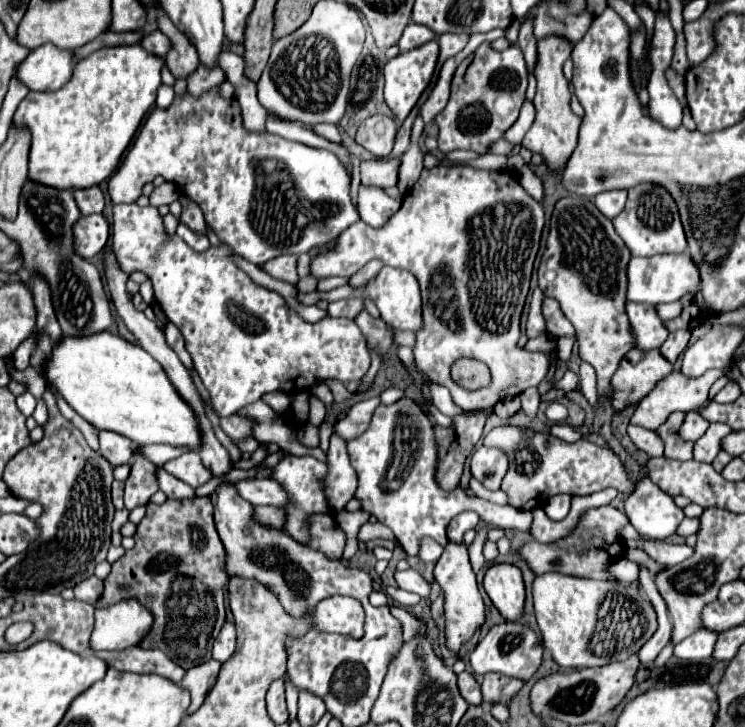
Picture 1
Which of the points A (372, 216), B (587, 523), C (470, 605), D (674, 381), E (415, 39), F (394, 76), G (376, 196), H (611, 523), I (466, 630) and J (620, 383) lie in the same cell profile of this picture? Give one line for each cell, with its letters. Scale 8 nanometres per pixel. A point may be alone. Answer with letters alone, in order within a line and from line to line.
A G
B H
C I
D
E
F
J

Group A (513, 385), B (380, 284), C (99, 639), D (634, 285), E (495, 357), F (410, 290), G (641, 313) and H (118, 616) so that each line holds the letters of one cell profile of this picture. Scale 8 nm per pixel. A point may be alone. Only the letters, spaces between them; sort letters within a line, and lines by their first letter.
A E
B F
C H
D
G

